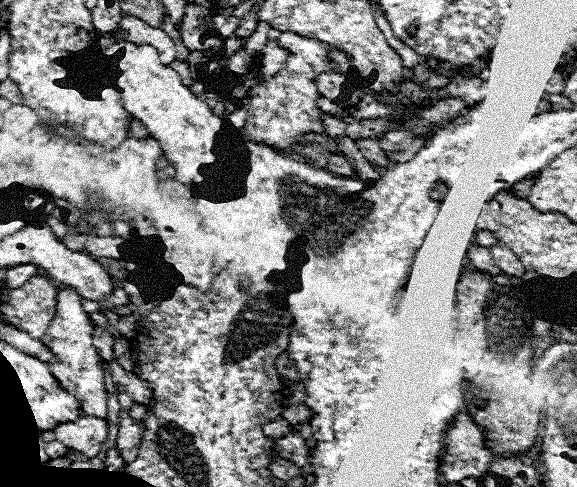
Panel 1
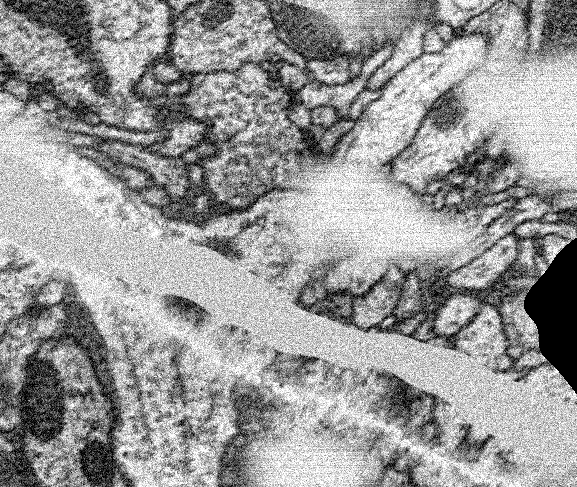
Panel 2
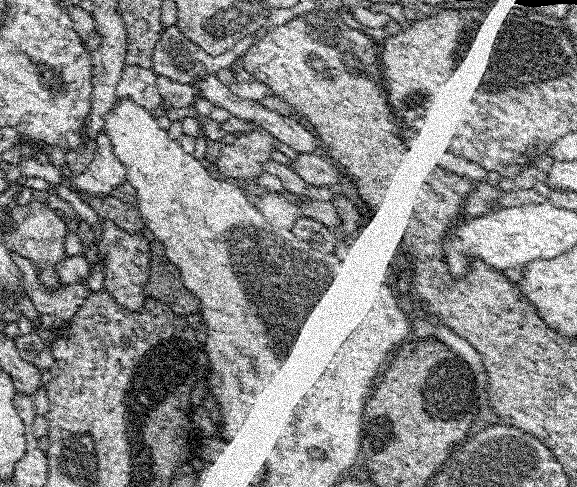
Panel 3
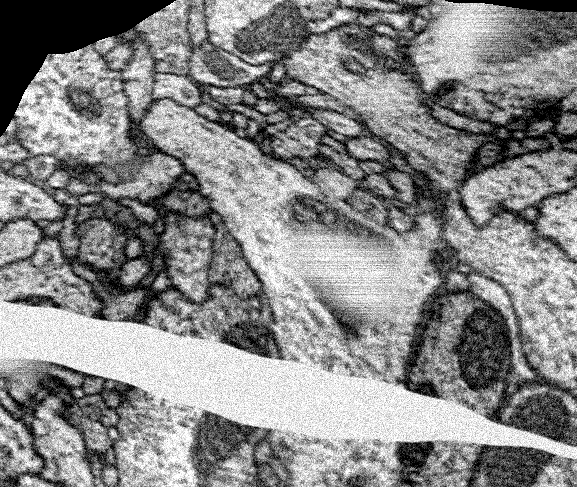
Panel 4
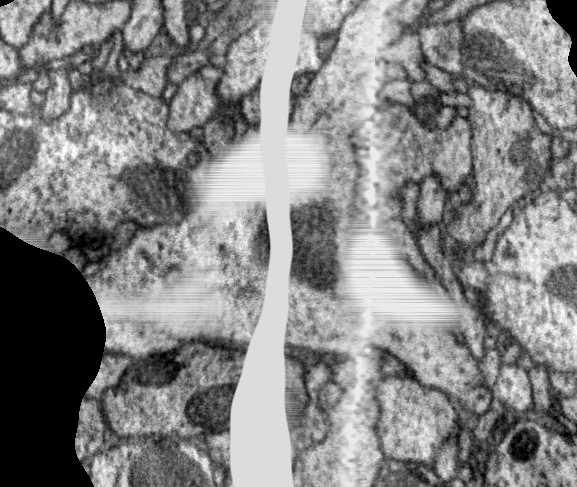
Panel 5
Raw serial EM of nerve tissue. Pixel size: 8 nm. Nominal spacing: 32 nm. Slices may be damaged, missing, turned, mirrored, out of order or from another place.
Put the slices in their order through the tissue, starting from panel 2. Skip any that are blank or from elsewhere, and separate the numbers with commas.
2, 5, 1, 4, 3

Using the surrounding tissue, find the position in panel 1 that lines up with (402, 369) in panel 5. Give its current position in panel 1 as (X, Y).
(523, 182)

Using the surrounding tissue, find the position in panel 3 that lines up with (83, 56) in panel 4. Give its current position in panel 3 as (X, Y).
(62, 34)

